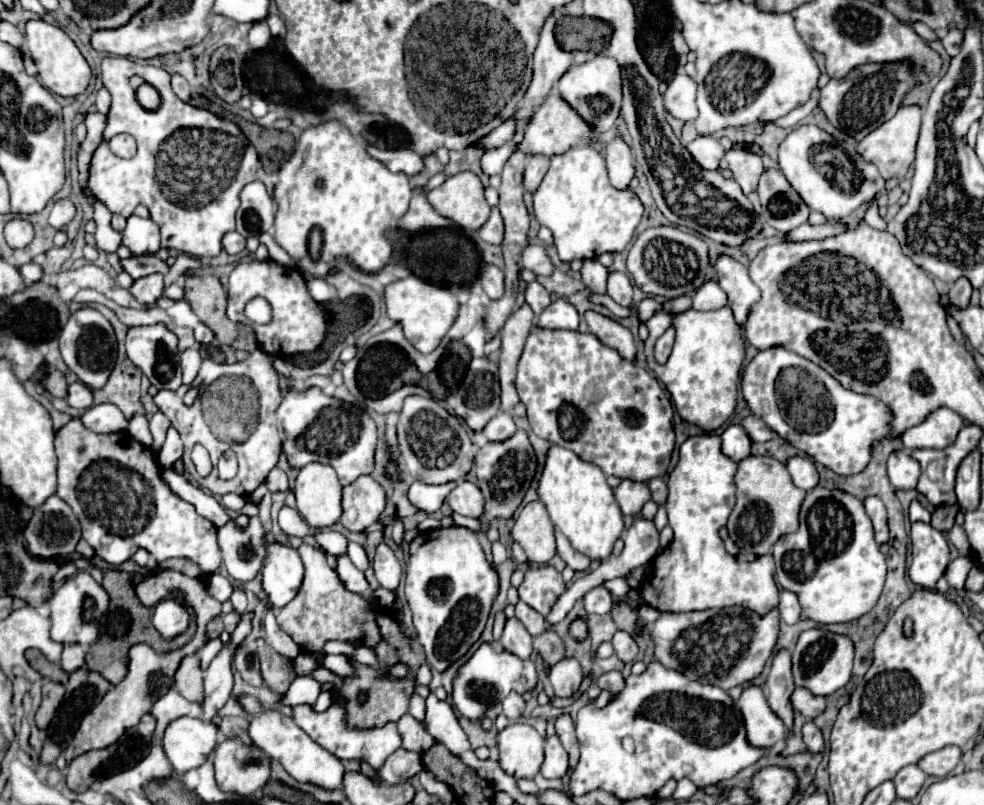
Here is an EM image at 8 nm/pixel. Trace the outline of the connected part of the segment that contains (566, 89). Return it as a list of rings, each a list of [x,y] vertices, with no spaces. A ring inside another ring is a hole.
[[[600,52],[592,60],[568,68],[566,74],[556,82],[554,90],[558,90],[560,96],[586,122],[590,122],[596,128],[596,132],[602,134],[614,126],[620,112],[620,104],[622,104],[622,74],[620,72],[622,72],[620,64],[606,52]]]

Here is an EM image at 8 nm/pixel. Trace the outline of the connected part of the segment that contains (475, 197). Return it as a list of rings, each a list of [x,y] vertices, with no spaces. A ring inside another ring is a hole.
[[[472,172],[450,176],[442,186],[428,194],[430,206],[444,218],[466,230],[480,230],[490,216],[490,206],[484,198],[484,186]]]

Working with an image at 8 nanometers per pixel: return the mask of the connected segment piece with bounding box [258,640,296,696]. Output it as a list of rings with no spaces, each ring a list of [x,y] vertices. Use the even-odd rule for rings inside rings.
[[[258,640],[258,656],[262,666],[262,678],[264,684],[278,694],[286,694],[290,684],[296,680],[296,672],[290,658],[280,656],[276,650],[272,650],[264,640]]]

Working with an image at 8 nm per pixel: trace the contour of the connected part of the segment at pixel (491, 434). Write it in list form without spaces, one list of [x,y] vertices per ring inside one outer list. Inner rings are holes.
[[[500,410],[498,416],[494,416],[494,420],[490,420],[490,424],[482,430],[484,436],[492,442],[498,442],[498,440],[506,440],[510,438],[514,432],[516,432],[516,424],[514,424],[514,418],[510,412],[506,410]]]

